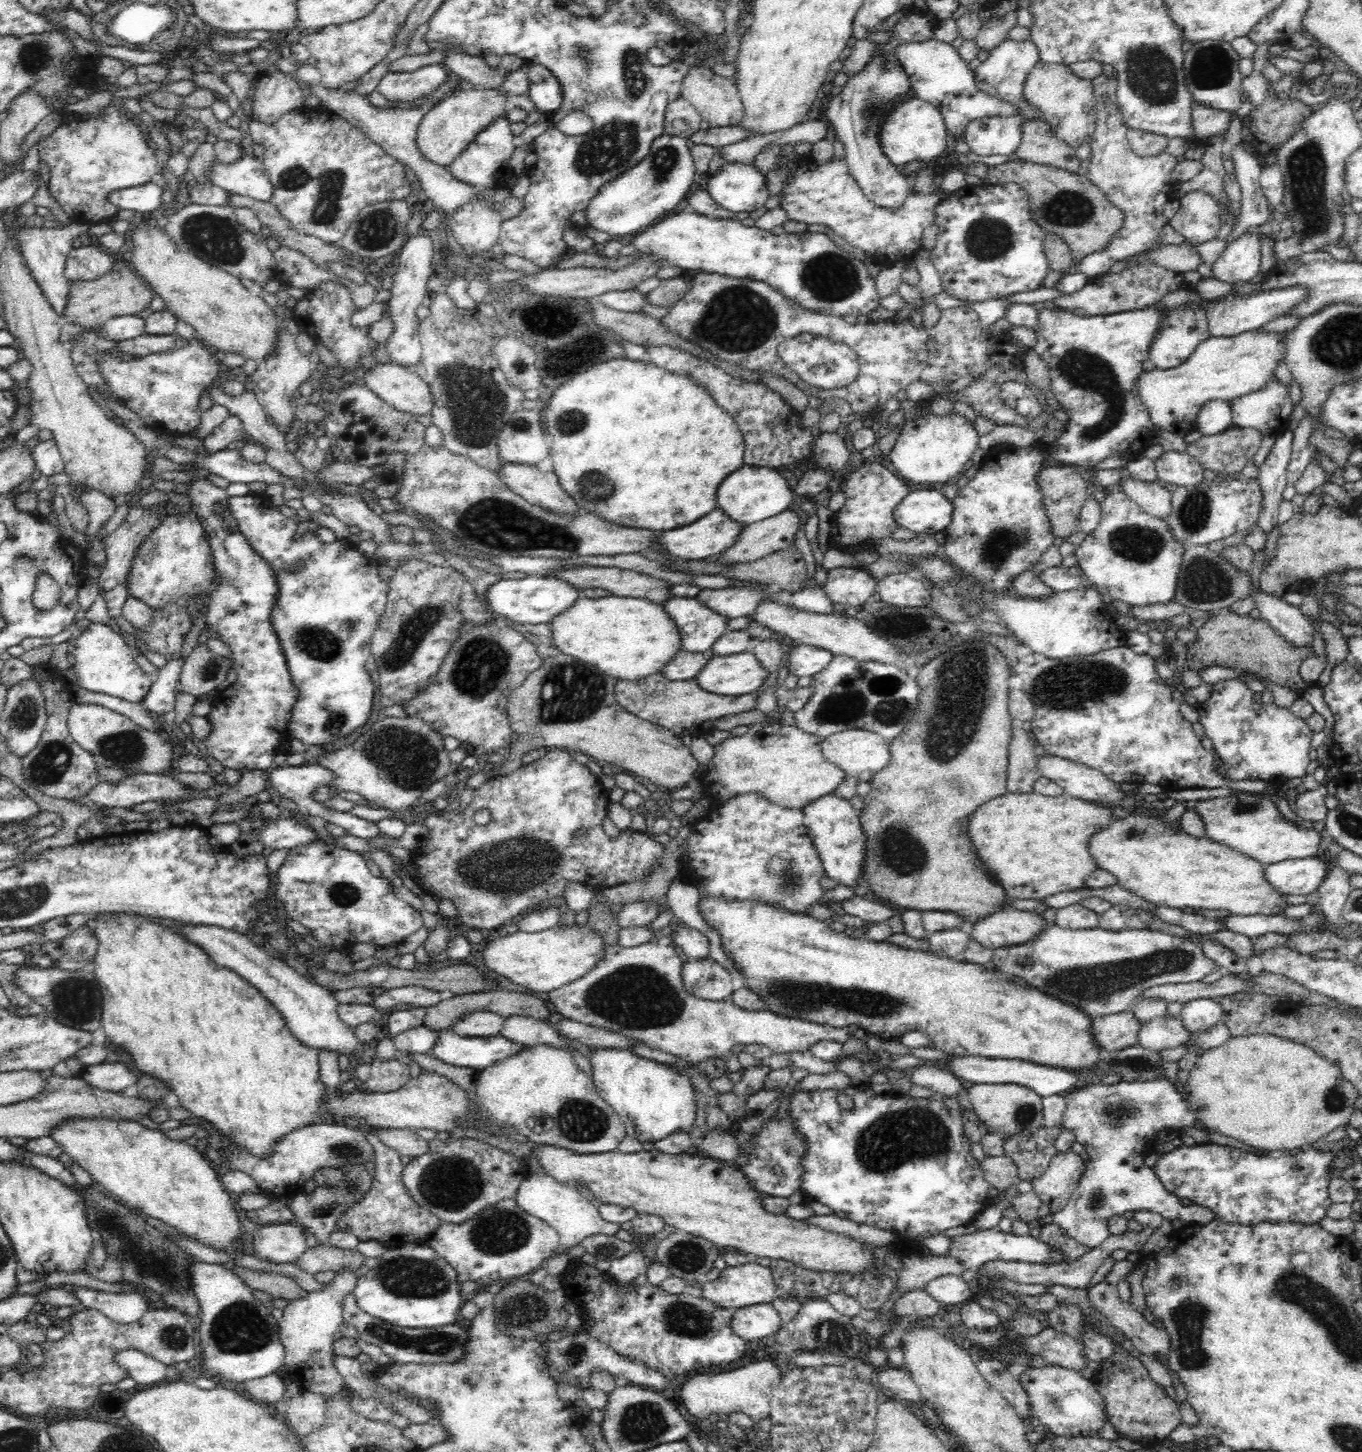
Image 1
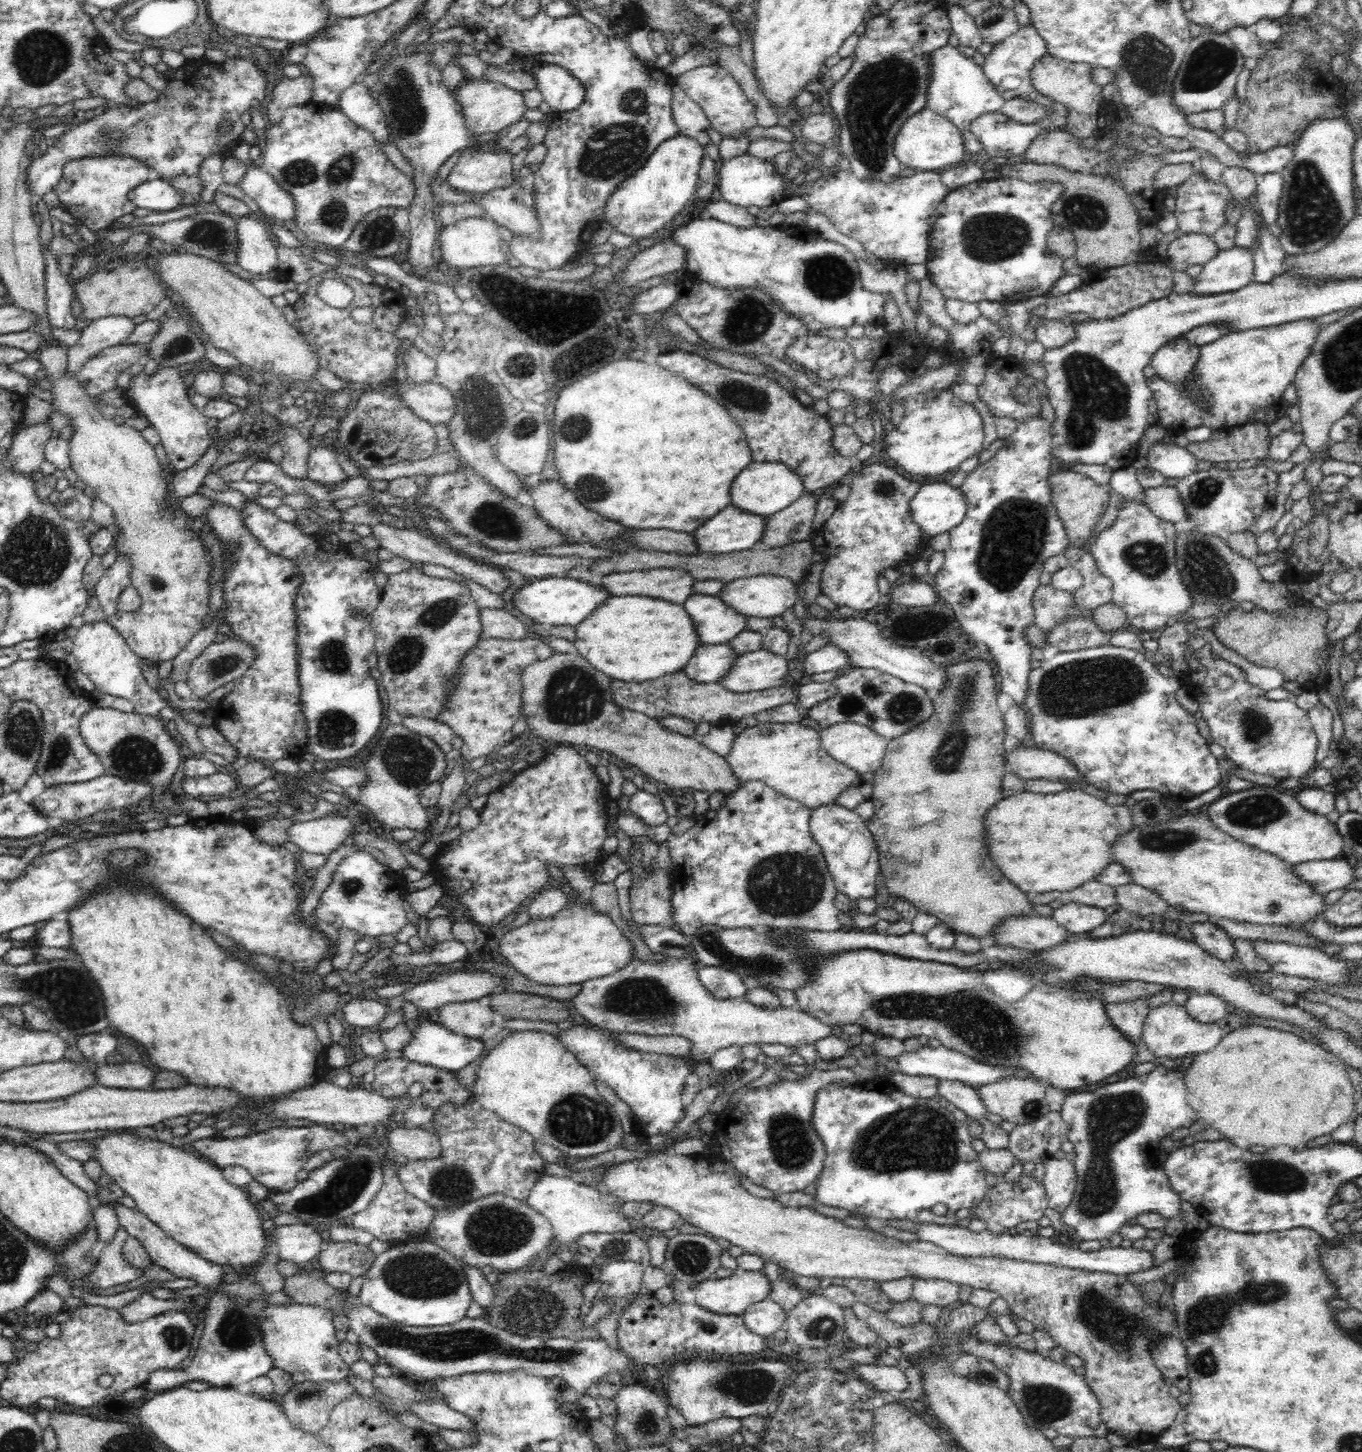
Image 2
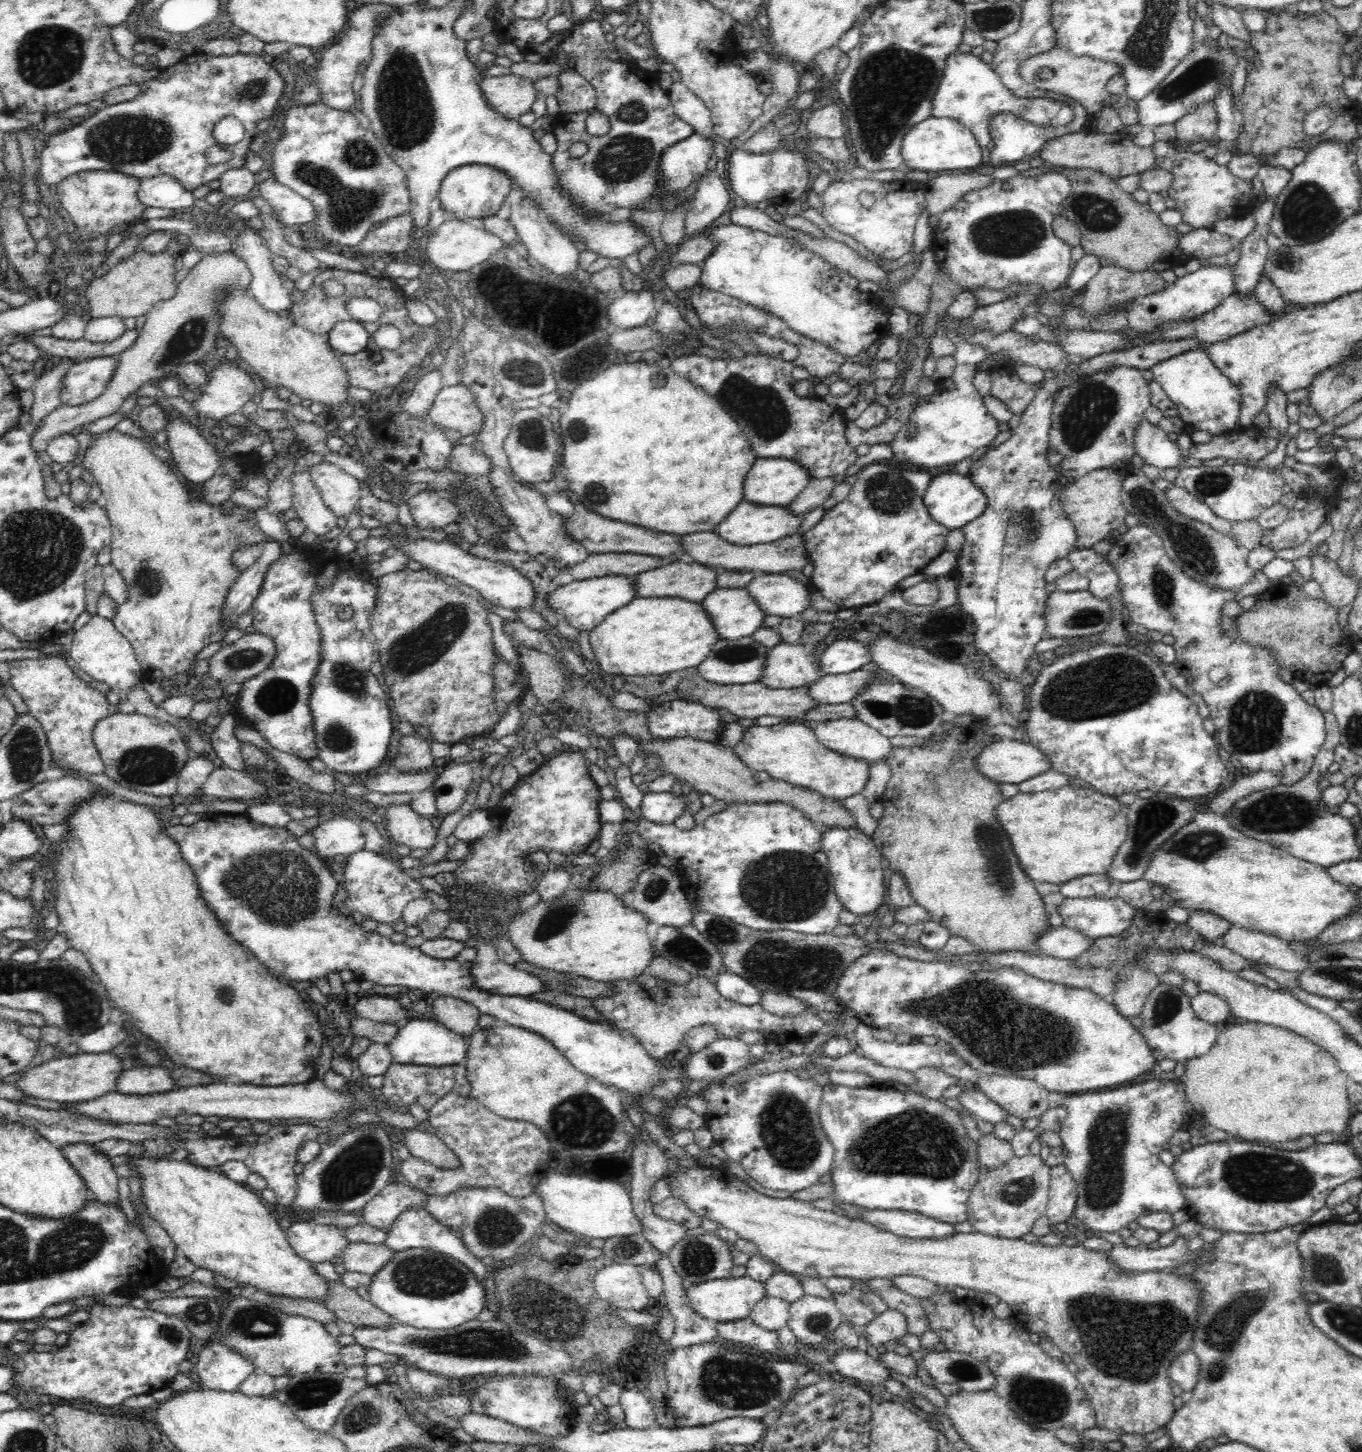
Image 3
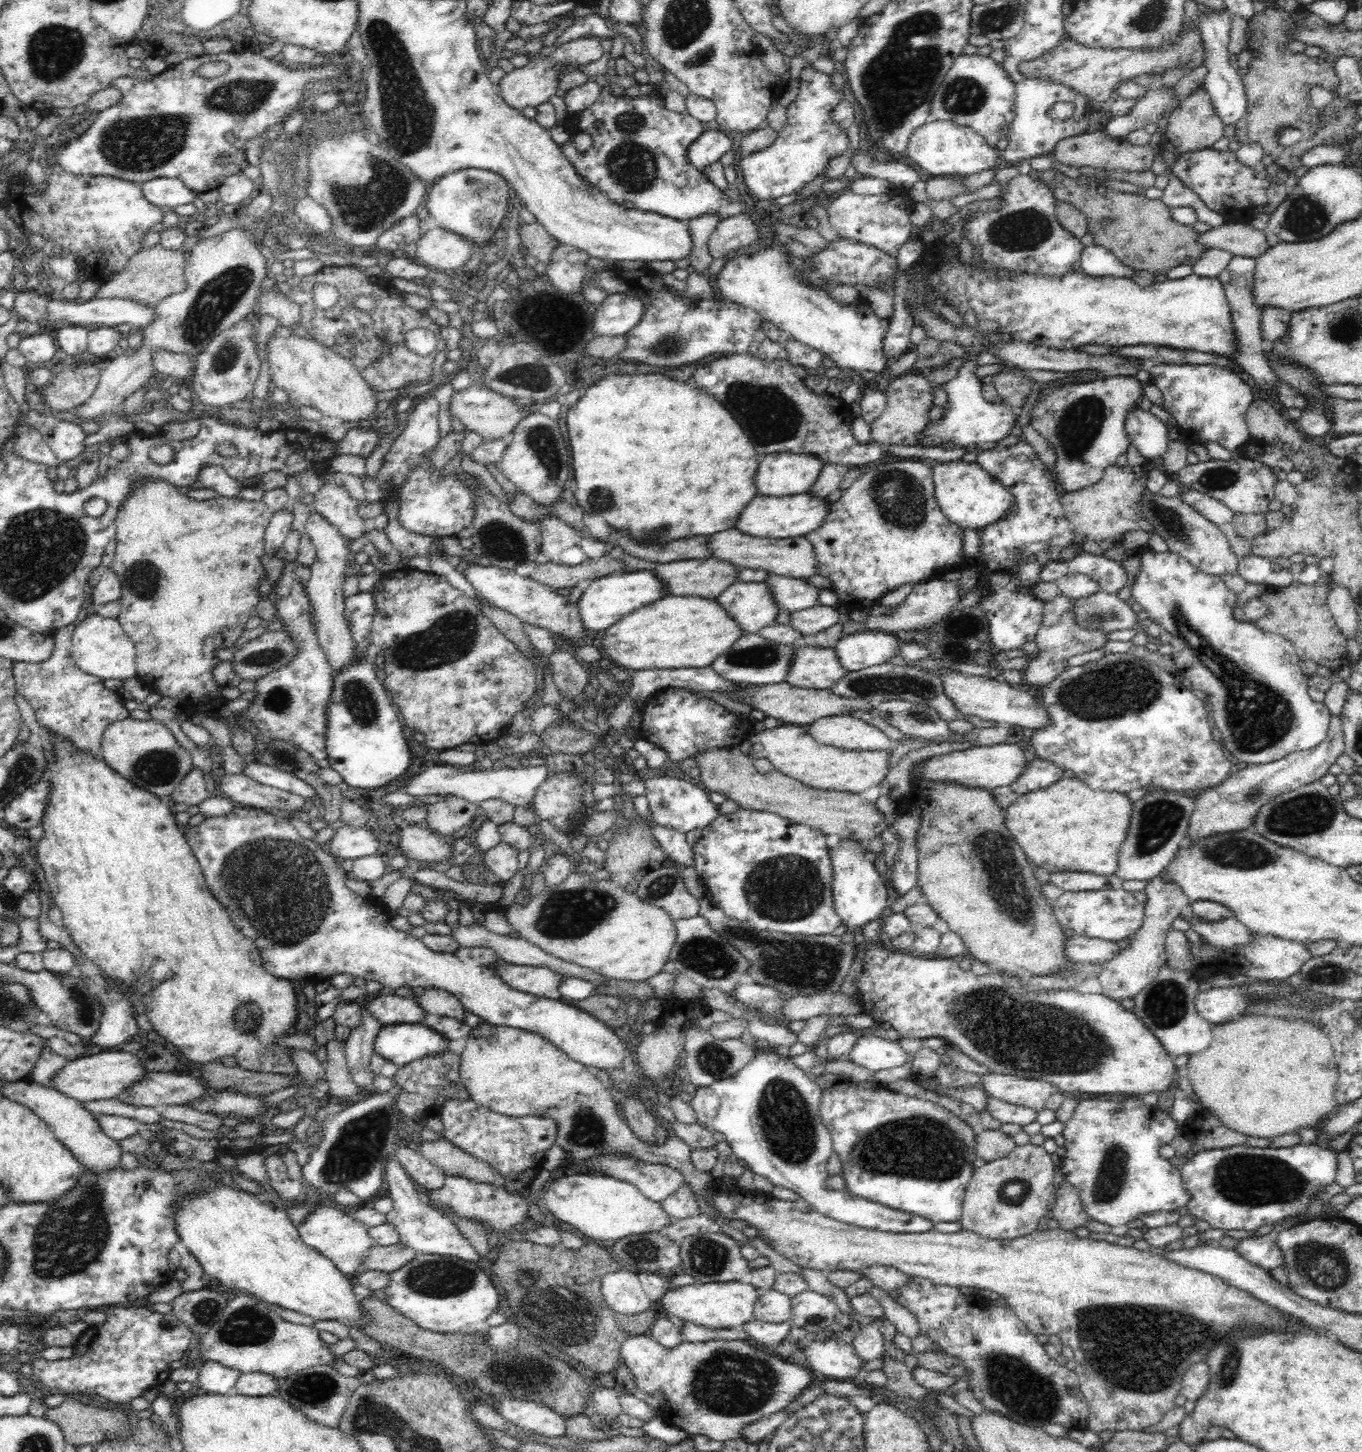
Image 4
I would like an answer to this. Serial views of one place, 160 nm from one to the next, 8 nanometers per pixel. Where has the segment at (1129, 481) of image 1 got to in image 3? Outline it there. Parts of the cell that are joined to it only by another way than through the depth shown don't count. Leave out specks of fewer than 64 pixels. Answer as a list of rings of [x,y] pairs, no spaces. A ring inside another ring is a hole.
[[[1172,485],[1165,490],[1165,495],[1170,506],[1179,514],[1206,523],[1219,533],[1230,534],[1233,523],[1216,516],[1208,505],[1192,496],[1185,488]]]

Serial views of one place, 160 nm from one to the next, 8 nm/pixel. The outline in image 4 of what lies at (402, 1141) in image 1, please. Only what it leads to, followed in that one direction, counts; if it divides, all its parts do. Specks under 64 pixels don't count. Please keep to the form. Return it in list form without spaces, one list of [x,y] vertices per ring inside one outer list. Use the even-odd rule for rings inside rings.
[[[445,1139],[421,1144],[420,1155],[441,1169],[445,1175],[460,1176],[482,1184],[492,1184],[495,1188],[504,1190],[503,1176],[492,1169],[488,1163],[474,1159],[472,1155],[462,1152]]]

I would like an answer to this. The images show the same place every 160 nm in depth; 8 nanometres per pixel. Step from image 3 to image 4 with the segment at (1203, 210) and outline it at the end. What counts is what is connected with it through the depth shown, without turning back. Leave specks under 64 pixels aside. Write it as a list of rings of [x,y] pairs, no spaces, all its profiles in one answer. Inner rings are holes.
[[[1207,148],[1176,155],[1176,160],[1167,164],[1168,171],[1192,190],[1204,205],[1214,212],[1228,216],[1236,223],[1250,223],[1257,214],[1270,214],[1286,200],[1288,193],[1285,184],[1272,185],[1269,176],[1259,178],[1258,173],[1265,173],[1263,167],[1256,168],[1242,165],[1236,158],[1234,150],[1217,151]]]

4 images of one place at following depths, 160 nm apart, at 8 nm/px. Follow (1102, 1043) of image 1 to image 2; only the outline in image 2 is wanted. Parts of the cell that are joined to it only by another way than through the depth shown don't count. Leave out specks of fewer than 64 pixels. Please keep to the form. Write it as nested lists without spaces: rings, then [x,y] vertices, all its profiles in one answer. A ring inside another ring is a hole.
[[[1148,998],[1105,1005],[1105,1011],[1111,1024],[1122,1036],[1136,1045],[1140,1042],[1149,1010]]]

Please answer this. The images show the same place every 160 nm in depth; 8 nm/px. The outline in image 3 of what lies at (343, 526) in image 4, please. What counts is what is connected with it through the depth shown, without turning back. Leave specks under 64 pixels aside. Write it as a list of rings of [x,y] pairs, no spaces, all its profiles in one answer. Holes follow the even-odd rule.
[[[326,461],[308,468],[308,471],[326,507],[344,523],[363,495],[358,479]]]

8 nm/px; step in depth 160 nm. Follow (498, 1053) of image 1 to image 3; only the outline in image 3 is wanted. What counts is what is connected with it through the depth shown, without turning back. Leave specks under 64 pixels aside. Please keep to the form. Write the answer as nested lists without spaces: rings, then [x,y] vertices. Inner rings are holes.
[[[412,1018],[399,1028],[396,1038],[388,1044],[394,1063],[442,1066],[460,1064],[468,1054],[468,1037],[446,1028],[430,1018]]]

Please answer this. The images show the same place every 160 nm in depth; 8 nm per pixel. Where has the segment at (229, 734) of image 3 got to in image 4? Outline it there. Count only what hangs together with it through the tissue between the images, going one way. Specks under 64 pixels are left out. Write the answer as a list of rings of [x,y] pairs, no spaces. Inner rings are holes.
[[[256,761],[247,763],[244,766],[243,776],[248,776],[258,783],[302,796],[304,799],[314,799],[318,796],[316,790],[304,780],[300,780],[293,774],[288,774],[288,772],[284,772],[274,766],[260,764]]]

